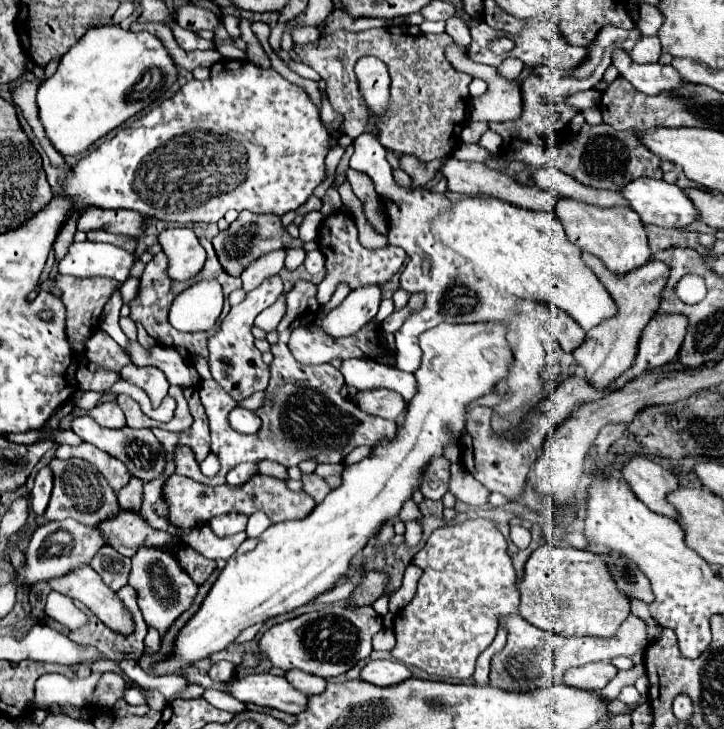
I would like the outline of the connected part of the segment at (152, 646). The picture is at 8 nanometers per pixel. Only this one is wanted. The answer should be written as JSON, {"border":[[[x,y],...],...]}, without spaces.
{"border":[[[149,628],[147,636],[145,636],[145,648],[147,648],[147,652],[157,652],[159,650],[159,640],[161,640],[161,634],[155,628]]]}

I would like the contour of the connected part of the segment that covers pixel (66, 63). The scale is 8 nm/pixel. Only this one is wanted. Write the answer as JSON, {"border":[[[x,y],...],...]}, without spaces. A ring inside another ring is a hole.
{"border":[[[119,26],[89,30],[67,54],[57,72],[37,90],[37,108],[43,130],[55,150],[67,158],[83,154],[93,142],[145,110],[169,82],[177,80],[177,68],[163,44],[149,32],[125,32]]]}

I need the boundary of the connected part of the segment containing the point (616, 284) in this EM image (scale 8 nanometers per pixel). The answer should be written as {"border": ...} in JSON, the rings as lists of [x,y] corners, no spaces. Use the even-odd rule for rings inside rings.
{"border":[[[583,252],[583,260],[595,272],[595,276],[601,280],[601,284],[607,288],[607,292],[613,296],[613,300],[617,304],[617,314],[611,316],[609,320],[603,320],[601,324],[597,324],[597,328],[591,328],[585,334],[581,348],[573,350],[573,356],[577,360],[581,374],[591,384],[603,388],[631,366],[631,362],[637,354],[637,342],[639,342],[641,330],[645,328],[645,324],[649,322],[653,312],[659,308],[661,290],[669,278],[669,268],[665,262],[649,260],[641,268],[626,275],[617,275],[615,272],[609,272],[609,268],[605,268],[603,260],[597,260],[597,256],[593,256],[593,254]]]}

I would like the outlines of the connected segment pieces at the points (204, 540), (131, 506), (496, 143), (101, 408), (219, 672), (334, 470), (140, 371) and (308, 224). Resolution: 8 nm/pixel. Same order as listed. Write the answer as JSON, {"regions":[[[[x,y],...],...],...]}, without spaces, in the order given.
{"regions":[[[[203,524],[199,528],[195,528],[189,536],[185,536],[185,544],[195,548],[197,552],[201,552],[205,558],[211,558],[211,560],[227,560],[237,548],[239,544],[245,540],[245,532],[241,534],[235,534],[235,536],[229,536],[229,538],[217,538],[209,524]]],[[[131,476],[129,484],[123,486],[123,488],[117,492],[119,506],[121,506],[123,510],[133,510],[133,512],[137,512],[137,508],[141,506],[141,486],[143,486],[143,482],[137,480],[135,476]]],[[[487,130],[487,132],[479,138],[479,144],[481,144],[483,148],[491,150],[491,152],[499,152],[499,148],[501,148],[501,136],[499,136],[497,132],[493,132],[493,130]]],[[[115,400],[101,402],[93,410],[85,410],[85,412],[79,412],[79,414],[91,416],[97,424],[101,424],[105,428],[123,428],[125,426],[125,414]]],[[[227,660],[215,662],[215,664],[211,666],[211,670],[209,670],[209,676],[211,676],[211,680],[215,680],[215,682],[223,682],[223,680],[227,682],[227,680],[231,680],[235,674],[237,674],[235,664],[231,664],[231,662],[227,662]]],[[[319,464],[315,470],[315,474],[322,478],[326,478],[330,475],[341,475],[343,471],[343,464]]],[[[127,364],[123,370],[121,370],[121,378],[143,388],[149,396],[151,396],[151,402],[153,406],[159,406],[161,400],[167,396],[167,390],[169,390],[169,380],[165,380],[163,372],[159,368],[141,368],[141,366],[133,366],[133,364]]],[[[317,210],[307,212],[307,214],[303,216],[301,226],[299,226],[299,238],[301,238],[303,242],[309,242],[309,240],[317,238],[319,232],[321,232],[323,220],[325,220],[325,214],[321,214],[321,212],[317,212]]]]}

